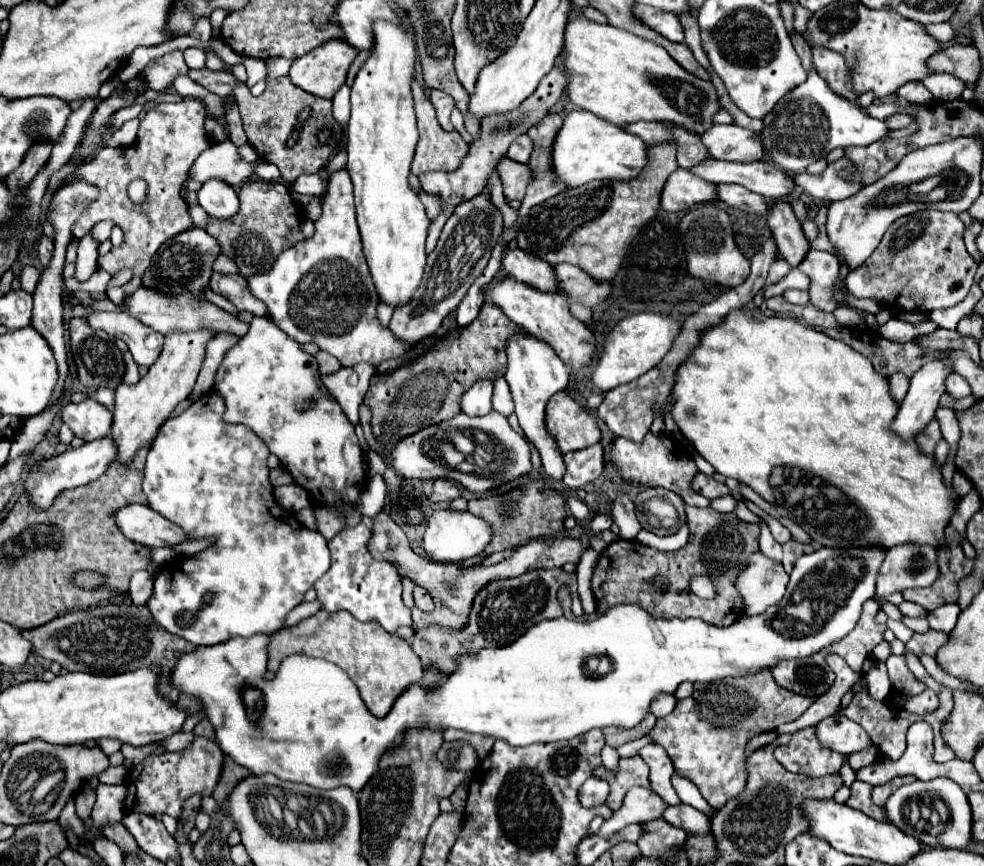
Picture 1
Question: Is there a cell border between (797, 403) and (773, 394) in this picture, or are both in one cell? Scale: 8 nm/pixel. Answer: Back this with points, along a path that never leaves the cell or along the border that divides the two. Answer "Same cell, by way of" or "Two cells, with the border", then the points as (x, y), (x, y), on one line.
Same cell, by way of (783, 407)

